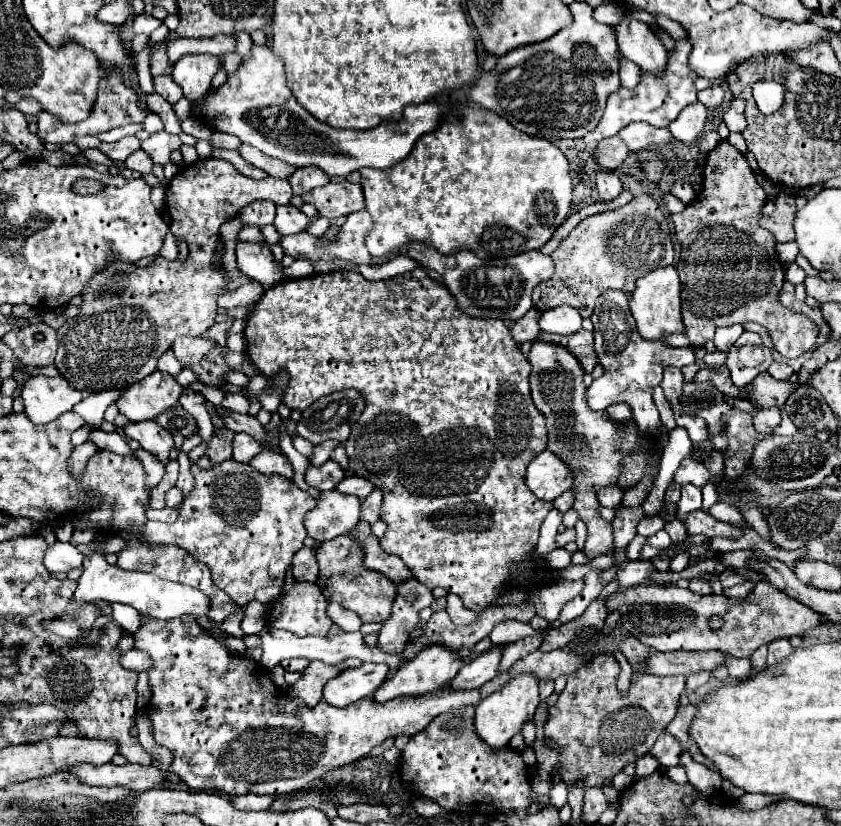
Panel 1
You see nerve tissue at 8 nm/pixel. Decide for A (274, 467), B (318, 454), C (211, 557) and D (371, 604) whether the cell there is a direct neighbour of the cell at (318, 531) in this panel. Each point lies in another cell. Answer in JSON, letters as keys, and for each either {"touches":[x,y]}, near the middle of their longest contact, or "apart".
{"A":"apart","B":"apart","C":{"touches":[305,515]},"D":{"touches":[333,537]}}

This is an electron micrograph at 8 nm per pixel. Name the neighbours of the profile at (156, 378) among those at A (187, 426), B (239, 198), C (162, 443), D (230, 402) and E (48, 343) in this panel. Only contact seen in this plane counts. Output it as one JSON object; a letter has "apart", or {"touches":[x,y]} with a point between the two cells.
{"A":{"touches":[169,407]},"B":{"touches":[139,379]},"C":{"touches":[141,421]},"D":"apart","E":"apart"}

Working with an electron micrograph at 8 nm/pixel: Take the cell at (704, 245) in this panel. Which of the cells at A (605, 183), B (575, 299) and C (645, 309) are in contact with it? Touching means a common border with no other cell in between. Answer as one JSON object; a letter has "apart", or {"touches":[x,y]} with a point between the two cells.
{"A":"apart","B":{"touches":[670,222]},"C":{"touches":[680,297]}}

